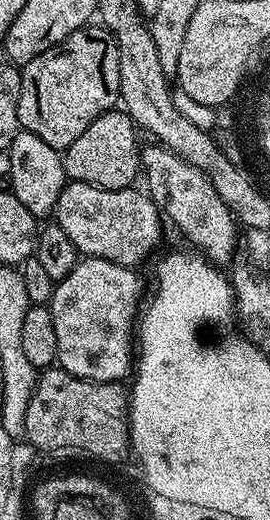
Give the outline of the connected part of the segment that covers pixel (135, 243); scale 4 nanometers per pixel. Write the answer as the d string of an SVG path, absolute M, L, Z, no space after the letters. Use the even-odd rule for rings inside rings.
M69 181L65 190L59 195L55 210L55 223L63 227L67 239L75 243L78 254L85 257L98 257L107 259L111 263L128 265L130 267L140 266L140 261L144 257L149 257L157 249L157 244L161 241L161 221L162 214L159 212L157 204L149 198L148 192L140 191L136 193L136 188L128 189L100 189L91 183L79 183Z

